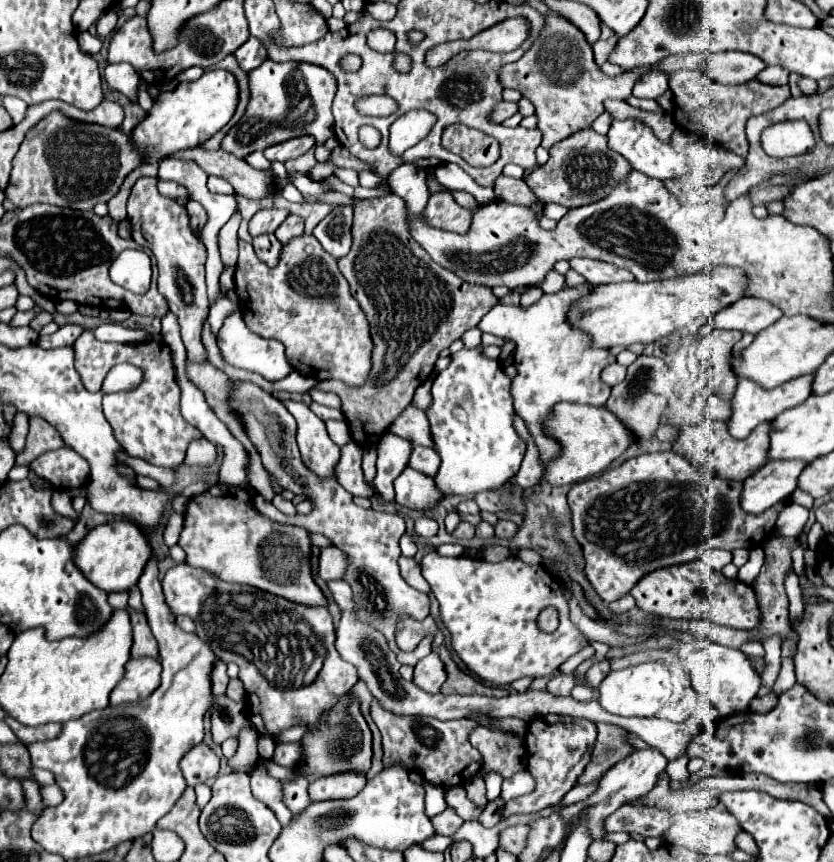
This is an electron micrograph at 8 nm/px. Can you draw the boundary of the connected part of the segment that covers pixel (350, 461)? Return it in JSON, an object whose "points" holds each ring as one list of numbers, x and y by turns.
{"points":[[348,442,342,446,342,456,340,456,340,472,338,472,338,482,354,496,364,496,372,498,372,488,366,484,364,474,362,474,362,448,356,446,354,442]]}

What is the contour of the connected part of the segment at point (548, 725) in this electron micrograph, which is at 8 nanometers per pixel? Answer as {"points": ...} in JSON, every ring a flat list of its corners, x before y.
{"points":[[554,714,532,720,526,732,526,752,528,752,528,770,536,778,536,790,532,794,518,796,506,802,502,818,506,820,514,814,536,814,548,806,560,806,564,794,578,784,578,778,590,764,594,740,596,740,596,724,590,724,590,720,576,720]]}

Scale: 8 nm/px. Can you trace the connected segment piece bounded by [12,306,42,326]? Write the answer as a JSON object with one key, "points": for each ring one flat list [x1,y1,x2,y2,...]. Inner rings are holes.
{"points":[[34,306,32,310,26,310,26,312,16,312,16,316,12,318,12,324,16,324,16,326,28,326,36,318,38,312,42,312,40,306]]}

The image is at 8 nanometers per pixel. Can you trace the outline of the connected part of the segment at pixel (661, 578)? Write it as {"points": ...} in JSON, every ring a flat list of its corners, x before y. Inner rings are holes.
{"points":[[694,560,686,564,666,566,642,576,630,590,636,598,638,608,660,614,664,618,706,618,720,626,730,626,736,630,754,630,760,624,760,604,756,592,748,584,726,578,722,572,712,570,708,564]]}

